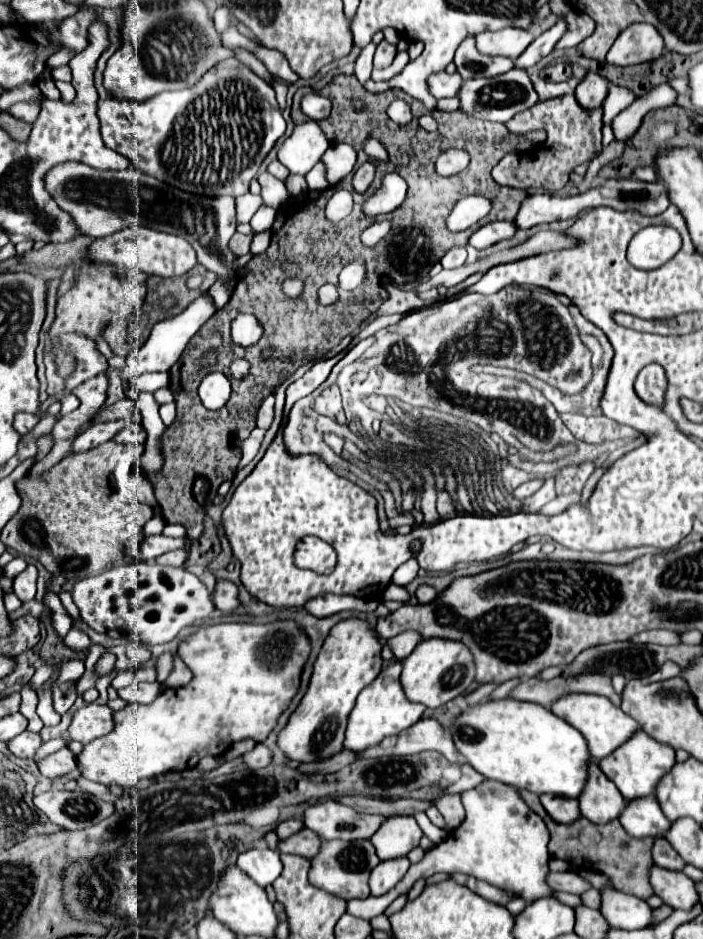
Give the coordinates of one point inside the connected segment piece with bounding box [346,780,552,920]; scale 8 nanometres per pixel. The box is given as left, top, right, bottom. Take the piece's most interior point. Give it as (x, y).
(502, 842)

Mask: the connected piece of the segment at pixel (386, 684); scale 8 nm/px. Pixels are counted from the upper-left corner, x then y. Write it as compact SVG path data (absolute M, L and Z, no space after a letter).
M396 660L396 662L388 664L386 668L382 668L382 672L376 676L376 680L372 684L368 684L364 688L364 692L360 692L360 696L356 700L356 708L352 710L352 716L350 716L348 728L346 728L346 740L344 740L346 750L356 752L356 750L364 750L368 746L376 746L382 738L398 734L422 718L426 706L410 702L404 696L404 690L400 686L400 672L402 672L402 664L400 664L400 660Z

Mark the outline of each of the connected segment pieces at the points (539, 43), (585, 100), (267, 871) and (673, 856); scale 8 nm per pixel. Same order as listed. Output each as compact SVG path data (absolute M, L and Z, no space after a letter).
M560 20L558 24L554 24L552 28L548 28L546 32L542 32L542 34L530 44L530 48L528 48L522 56L518 56L518 58L514 60L516 68L532 68L532 66L538 64L544 56L548 56L548 54L552 52L554 44L560 40L564 28L566 28L566 22Z
M588 72L574 92L576 102L586 110L600 108L604 104L606 94L608 94L608 80L596 72Z
M252 848L238 856L238 868L244 870L256 884L266 888L280 876L282 862L280 862L280 854L276 850Z
M654 838L652 860L656 866L668 868L668 870L680 870L684 866L684 860L678 858L678 854L672 850L672 846L664 838Z

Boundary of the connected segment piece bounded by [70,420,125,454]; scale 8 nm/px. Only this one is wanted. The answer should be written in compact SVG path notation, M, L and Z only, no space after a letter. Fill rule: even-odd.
M123 420L104 422L104 424L92 424L88 428L84 428L72 442L72 452L70 454L80 454L86 450L92 450L96 446L100 446L102 442L112 440L114 436L125 428ZM116 424L116 428L114 428Z

